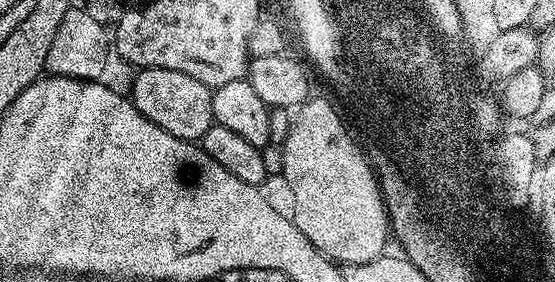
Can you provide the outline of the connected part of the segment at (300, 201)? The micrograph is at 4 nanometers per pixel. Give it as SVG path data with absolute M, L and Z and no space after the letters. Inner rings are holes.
M309 98L295 112L292 128L282 144L285 159L283 181L288 182L288 191L292 194L292 224L301 231L329 261L336 265L349 263L362 265L374 261L385 254L384 247L390 241L388 211L380 192L377 174L369 163L369 158L357 141L344 126L345 116L336 112L336 107L328 99Z

